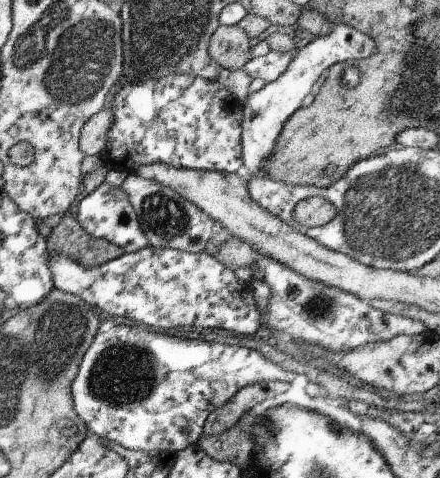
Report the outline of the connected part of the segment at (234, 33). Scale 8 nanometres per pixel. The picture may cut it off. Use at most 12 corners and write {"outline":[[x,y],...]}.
{"outline":[[238,25],[212,33],[209,55],[229,71],[253,58],[250,37]]}

